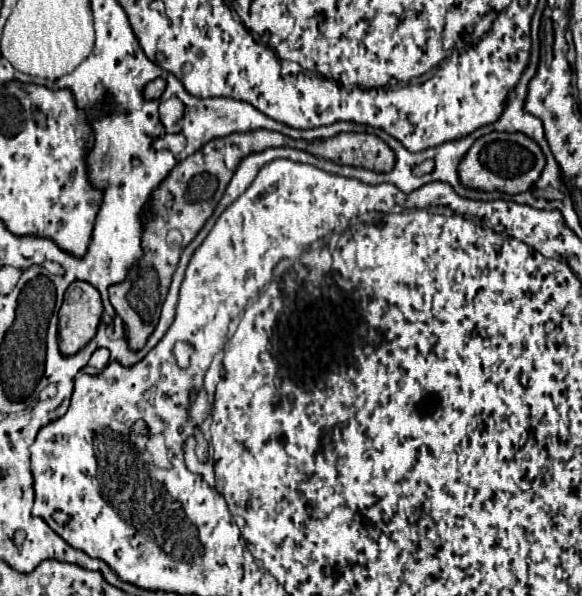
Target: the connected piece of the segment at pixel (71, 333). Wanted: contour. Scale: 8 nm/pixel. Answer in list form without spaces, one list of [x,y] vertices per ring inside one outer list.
[[[73,281],[67,287],[59,309],[59,349],[63,355],[73,355],[85,347],[97,333],[103,315],[99,291],[87,281]]]

